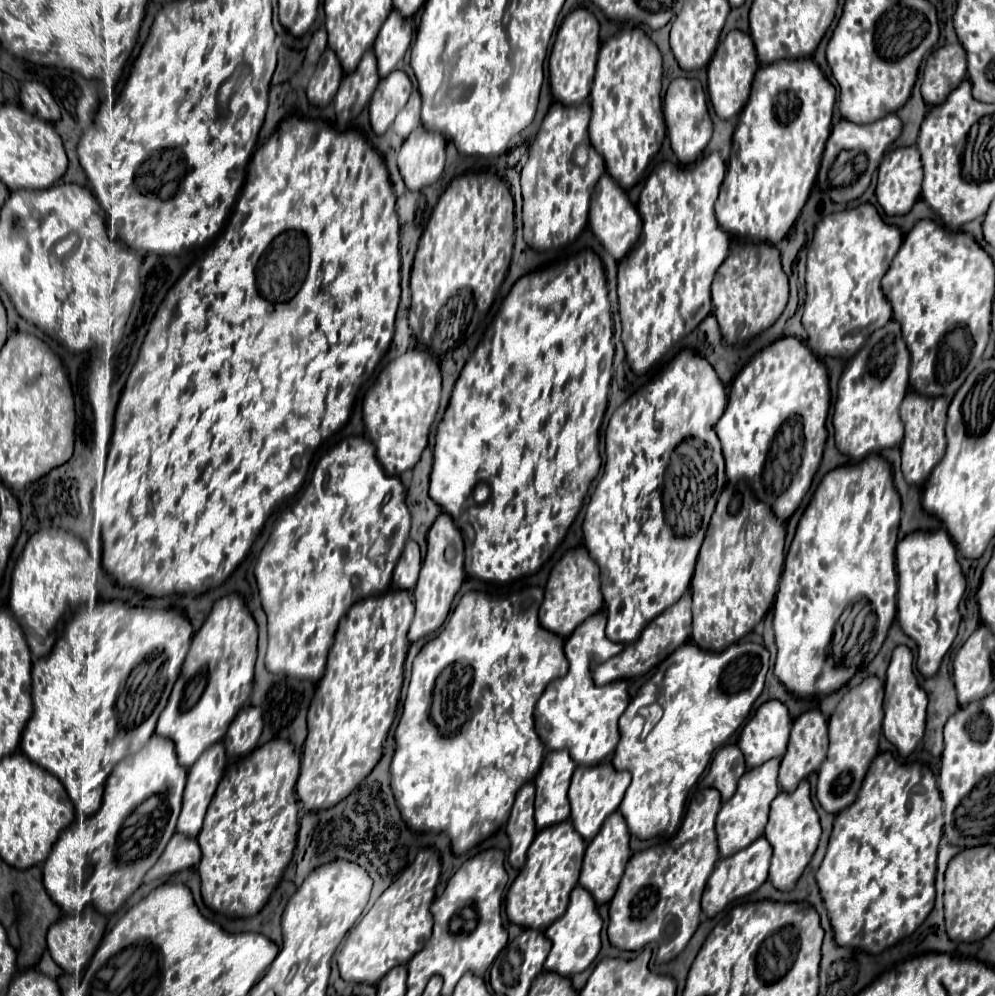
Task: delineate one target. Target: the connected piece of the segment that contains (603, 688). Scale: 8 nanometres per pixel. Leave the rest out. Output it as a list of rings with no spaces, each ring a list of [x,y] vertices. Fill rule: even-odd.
[[[597,611],[571,633],[571,637],[565,641],[569,671],[565,677],[553,679],[535,705],[535,729],[545,747],[553,751],[567,749],[571,759],[579,765],[595,765],[617,747],[617,721],[629,703],[625,679],[607,685],[595,685],[591,677],[591,665],[611,659],[625,647],[623,643],[613,643],[607,639],[605,623],[605,613]]]

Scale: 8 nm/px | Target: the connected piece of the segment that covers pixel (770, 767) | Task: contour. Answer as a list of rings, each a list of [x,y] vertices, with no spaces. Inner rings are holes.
[[[769,759],[767,763],[745,771],[745,775],[739,779],[735,795],[727,803],[723,803],[723,807],[717,815],[717,825],[715,825],[721,857],[741,851],[743,847],[751,845],[757,837],[763,835],[767,815],[769,815],[769,805],[775,799],[775,795],[779,793],[777,771],[779,771],[779,759]]]

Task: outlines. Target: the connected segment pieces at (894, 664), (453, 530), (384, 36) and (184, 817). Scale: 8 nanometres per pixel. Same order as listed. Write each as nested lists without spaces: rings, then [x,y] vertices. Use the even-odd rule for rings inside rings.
[[[899,645],[891,655],[885,679],[885,701],[883,701],[883,711],[885,711],[883,733],[899,749],[899,753],[909,755],[921,741],[925,731],[925,707],[927,707],[927,695],[917,685],[917,679],[913,675],[913,655],[905,645]]]
[[[441,513],[439,519],[435,519],[435,523],[427,535],[427,555],[425,555],[425,561],[423,561],[423,567],[419,573],[417,587],[413,591],[415,619],[409,629],[409,641],[417,641],[443,625],[443,621],[451,609],[453,597],[459,591],[463,579],[465,579],[465,569],[463,569],[461,531],[455,527],[453,519],[447,513]]]
[[[393,9],[375,39],[375,55],[381,77],[387,77],[403,59],[405,51],[411,45],[411,35],[413,29],[409,19],[405,19],[397,9]]]
[[[213,743],[195,761],[187,775],[187,787],[183,795],[181,815],[177,821],[177,831],[187,837],[197,837],[203,825],[207,805],[221,781],[226,765],[224,744]]]

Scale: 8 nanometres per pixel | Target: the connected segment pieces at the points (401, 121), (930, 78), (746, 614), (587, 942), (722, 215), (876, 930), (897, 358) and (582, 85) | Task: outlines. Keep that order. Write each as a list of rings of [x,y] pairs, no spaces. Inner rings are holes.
[[[415,89],[407,101],[407,105],[397,113],[391,129],[399,135],[399,137],[407,137],[415,127],[421,125],[421,119],[419,119],[419,111],[421,111],[421,95],[419,91]]]
[[[961,43],[943,45],[927,57],[921,93],[925,103],[939,105],[965,79],[967,61]]]
[[[729,483],[719,499],[717,507],[713,511],[713,517],[709,521],[705,541],[701,545],[695,575],[691,579],[691,595],[693,595],[693,641],[707,651],[723,651],[737,639],[741,639],[745,633],[753,631],[753,627],[765,617],[769,611],[775,593],[777,583],[783,571],[785,561],[785,523],[767,507],[765,503],[759,503],[759,499],[753,497],[749,487],[745,483]]]
[[[575,887],[571,891],[571,899],[569,899],[569,907],[563,913],[563,917],[559,917],[547,931],[545,935],[551,941],[551,951],[549,957],[545,961],[545,969],[547,971],[555,971],[563,977],[571,977],[575,973],[585,971],[593,959],[597,957],[599,949],[601,949],[601,927],[603,927],[603,919],[597,911],[597,905],[593,901],[593,897],[589,895],[589,891],[585,891],[583,887]]]
[[[781,59],[779,63],[769,63],[757,69],[751,97],[739,115],[729,165],[719,191],[719,199],[715,203],[715,215],[721,229],[773,245],[787,235],[815,183],[825,141],[831,133],[833,105],[835,87],[827,81],[813,59]]]
[[[879,753],[863,779],[855,803],[837,813],[825,859],[817,871],[817,885],[839,945],[881,953],[925,921],[935,903],[933,883],[941,835],[943,803],[931,769],[917,761],[899,765],[891,753]]]
[[[891,319],[885,327],[873,331],[861,351],[845,365],[833,413],[835,443],[843,455],[863,459],[873,451],[901,443],[903,423],[899,417],[899,405],[907,393],[909,363],[911,355],[903,343],[901,327]]]
[[[583,7],[573,9],[561,23],[551,55],[549,55],[549,81],[551,81],[551,93],[557,101],[563,105],[579,105],[587,99],[591,85],[593,85],[593,73],[599,53],[599,23],[595,15]]]

